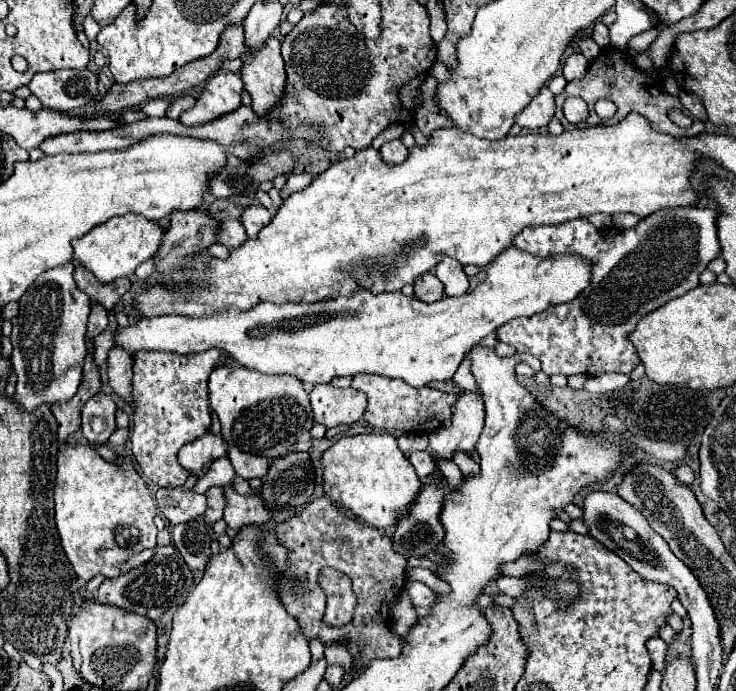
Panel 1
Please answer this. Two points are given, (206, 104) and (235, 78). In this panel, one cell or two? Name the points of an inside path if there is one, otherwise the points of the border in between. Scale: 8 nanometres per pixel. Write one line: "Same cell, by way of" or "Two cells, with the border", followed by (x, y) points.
Same cell, by way of (216, 97)

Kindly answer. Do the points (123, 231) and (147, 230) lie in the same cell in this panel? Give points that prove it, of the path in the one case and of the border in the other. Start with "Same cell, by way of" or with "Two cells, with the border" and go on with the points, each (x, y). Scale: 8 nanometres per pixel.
Same cell, by way of (134, 232), (140, 224)

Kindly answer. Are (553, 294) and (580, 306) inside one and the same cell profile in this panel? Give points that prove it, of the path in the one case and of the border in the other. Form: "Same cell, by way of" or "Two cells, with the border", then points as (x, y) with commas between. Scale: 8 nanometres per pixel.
Two cells, with the border (534, 314), (541, 313), (541, 311), (545, 311), (545, 309), (555, 305), (570, 303), (589, 286), (591, 281)

